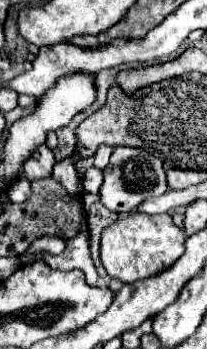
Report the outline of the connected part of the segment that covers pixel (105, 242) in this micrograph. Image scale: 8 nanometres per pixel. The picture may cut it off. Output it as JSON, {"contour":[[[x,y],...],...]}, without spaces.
{"contour":[[[130,213],[116,219],[102,233],[100,243],[100,259],[106,273],[122,283],[134,283],[140,279],[148,279],[158,275],[160,271],[174,265],[184,253],[186,233],[178,229],[168,213],[164,215],[146,215],[146,213]]]}

